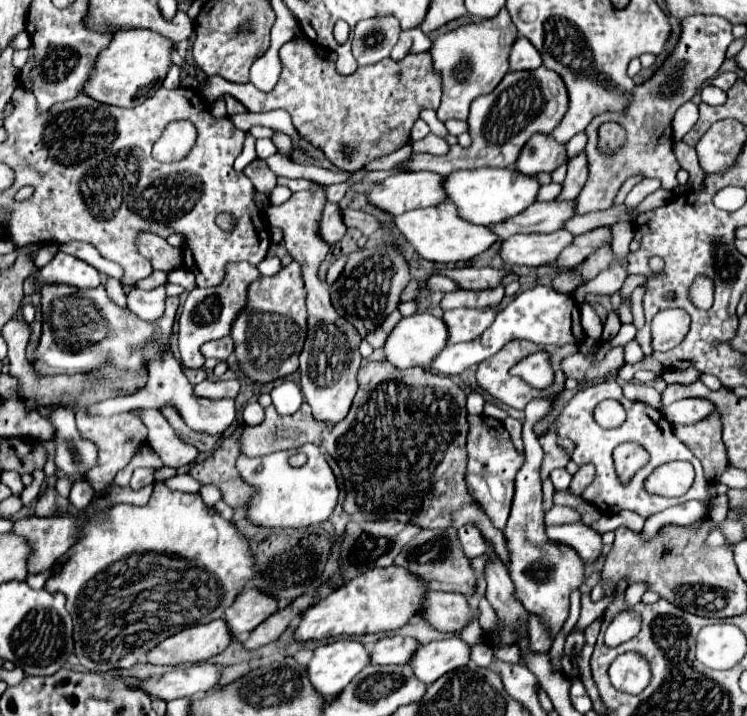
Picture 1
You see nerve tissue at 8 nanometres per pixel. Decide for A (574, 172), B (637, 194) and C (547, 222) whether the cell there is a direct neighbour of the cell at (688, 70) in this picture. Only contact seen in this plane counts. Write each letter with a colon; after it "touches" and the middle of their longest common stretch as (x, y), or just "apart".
A: touches (587, 173)
B: touches (656, 179)
C: touches (575, 207)

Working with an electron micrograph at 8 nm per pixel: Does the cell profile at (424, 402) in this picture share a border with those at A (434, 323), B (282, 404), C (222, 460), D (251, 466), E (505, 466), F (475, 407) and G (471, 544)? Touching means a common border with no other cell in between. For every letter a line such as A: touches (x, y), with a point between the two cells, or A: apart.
A: touches (402, 368)
B: touches (286, 414)
C: touches (240, 439)
D: touches (286, 449)
E: touches (467, 485)
F: touches (465, 403)
G: touches (478, 529)

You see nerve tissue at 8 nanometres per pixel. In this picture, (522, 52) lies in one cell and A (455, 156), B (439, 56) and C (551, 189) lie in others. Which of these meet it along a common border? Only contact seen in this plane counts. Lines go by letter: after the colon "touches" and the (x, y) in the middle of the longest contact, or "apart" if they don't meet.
A: touches (526, 69)
B: touches (510, 52)
C: apart

